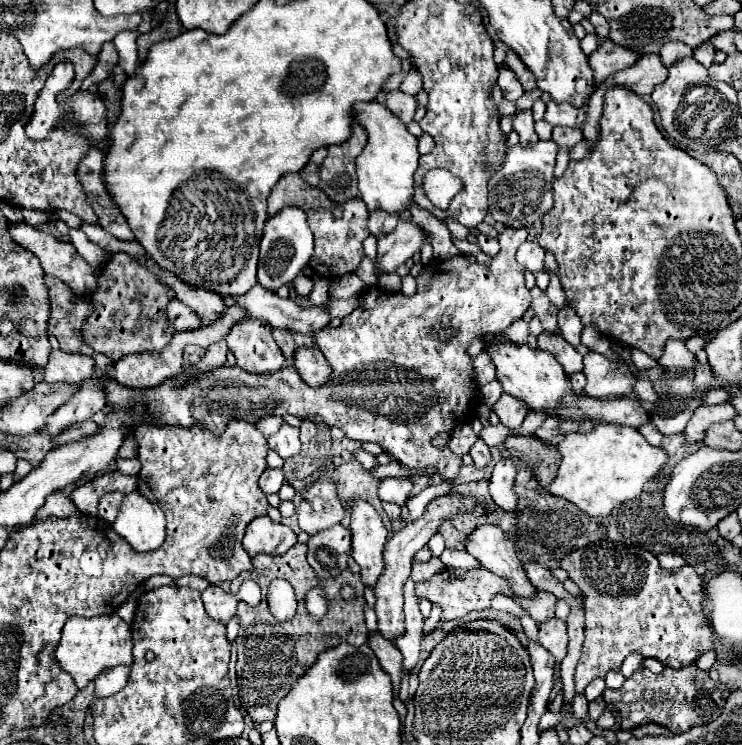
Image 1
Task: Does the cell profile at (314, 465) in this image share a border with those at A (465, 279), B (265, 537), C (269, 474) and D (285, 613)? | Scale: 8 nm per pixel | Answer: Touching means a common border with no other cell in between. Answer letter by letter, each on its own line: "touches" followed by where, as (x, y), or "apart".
A: touches (317, 423)
B: apart
C: touches (284, 474)
D: apart

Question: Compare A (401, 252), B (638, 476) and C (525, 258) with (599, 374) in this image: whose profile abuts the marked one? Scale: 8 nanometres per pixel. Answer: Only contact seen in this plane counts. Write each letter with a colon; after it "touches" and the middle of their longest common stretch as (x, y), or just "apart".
A: apart
B: apart
C: apart

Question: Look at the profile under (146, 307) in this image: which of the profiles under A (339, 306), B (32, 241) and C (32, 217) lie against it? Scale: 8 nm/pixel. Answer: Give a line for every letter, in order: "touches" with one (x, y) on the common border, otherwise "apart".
A: apart
B: touches (96, 284)
C: apart

